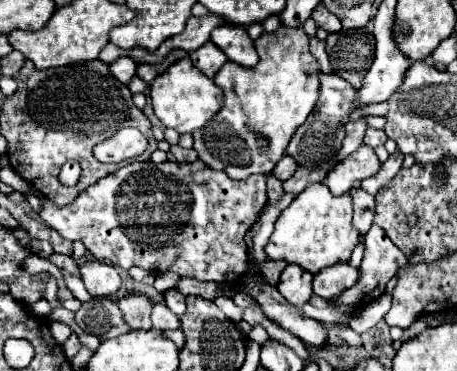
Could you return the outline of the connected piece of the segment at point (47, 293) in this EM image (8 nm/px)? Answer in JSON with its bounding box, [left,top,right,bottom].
[43,276,59,308]

